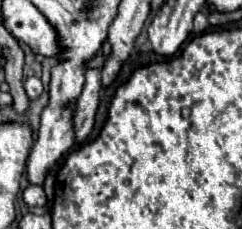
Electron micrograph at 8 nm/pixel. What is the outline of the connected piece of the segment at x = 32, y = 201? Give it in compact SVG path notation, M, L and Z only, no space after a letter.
M30 185L24 191L24 201L28 207L44 207L47 199L42 186Z

